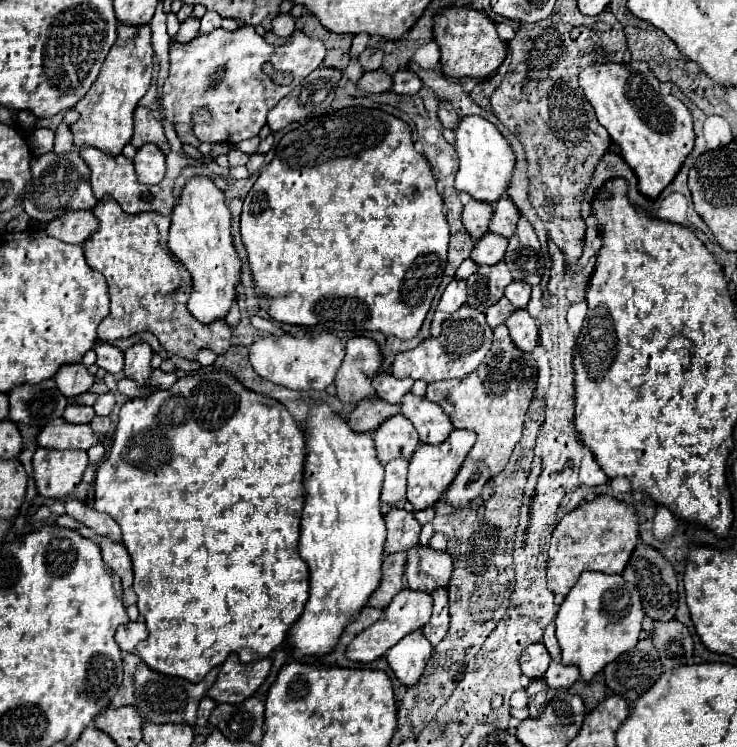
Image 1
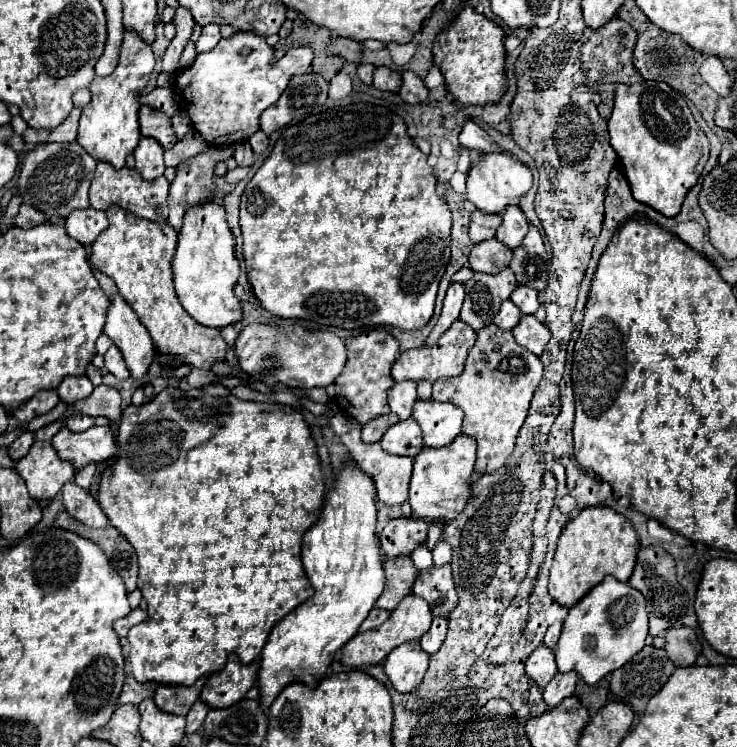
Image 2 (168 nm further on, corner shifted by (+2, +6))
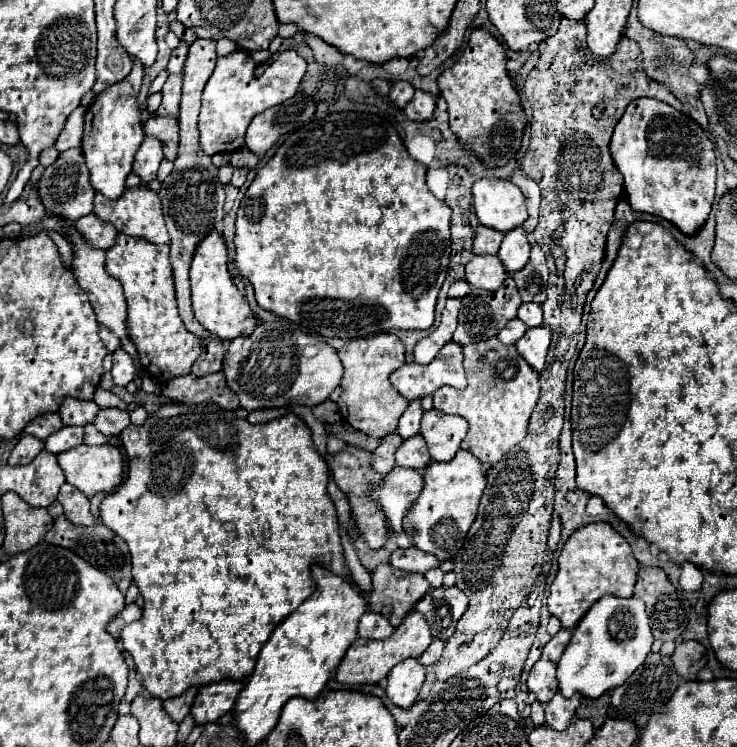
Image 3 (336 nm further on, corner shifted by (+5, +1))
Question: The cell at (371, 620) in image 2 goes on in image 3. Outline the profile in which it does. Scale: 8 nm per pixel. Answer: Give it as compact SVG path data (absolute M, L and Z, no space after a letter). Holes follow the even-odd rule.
M365 611L365 615L359 621L359 637L363 639L387 639L391 633L393 627L381 613Z

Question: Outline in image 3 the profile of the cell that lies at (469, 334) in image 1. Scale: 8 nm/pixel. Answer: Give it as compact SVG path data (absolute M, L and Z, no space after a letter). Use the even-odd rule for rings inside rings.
M449 341L429 365L405 363L401 369L393 371L391 383L407 401L433 395L443 385L465 389L467 379L463 371L461 351L461 345Z

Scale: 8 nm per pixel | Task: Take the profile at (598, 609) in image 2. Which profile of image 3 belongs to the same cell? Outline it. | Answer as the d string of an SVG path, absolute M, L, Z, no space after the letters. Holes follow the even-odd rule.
M615 595L601 597L573 629L569 647L557 663L559 691L567 699L575 693L597 699L605 691L623 685L637 667L643 665L653 645L649 617L641 599L619 599Z

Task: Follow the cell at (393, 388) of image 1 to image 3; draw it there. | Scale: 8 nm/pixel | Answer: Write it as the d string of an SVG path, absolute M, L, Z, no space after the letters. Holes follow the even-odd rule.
M413 401L409 403L407 411L403 413L403 417L399 419L399 429L397 433L401 435L401 439L409 439L413 435L419 433L419 421L421 421L423 409L421 409L421 401Z

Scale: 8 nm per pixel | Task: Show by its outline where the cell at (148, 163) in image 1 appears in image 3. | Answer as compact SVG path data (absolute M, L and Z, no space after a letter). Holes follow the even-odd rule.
M145 137L133 161L133 173L139 175L143 183L149 183L155 179L161 159L163 159L161 141L157 137Z

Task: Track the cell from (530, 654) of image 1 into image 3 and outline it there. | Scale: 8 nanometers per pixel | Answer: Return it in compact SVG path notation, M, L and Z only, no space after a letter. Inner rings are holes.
M539 659L533 667L533 671L529 673L527 687L529 687L529 691L533 691L537 695L539 703L549 703L551 697L559 691L555 663L549 659Z

